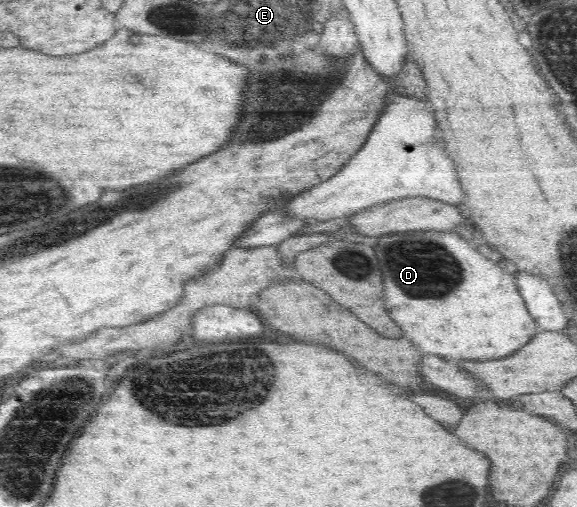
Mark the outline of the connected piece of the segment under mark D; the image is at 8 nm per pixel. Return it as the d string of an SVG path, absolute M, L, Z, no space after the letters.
M455 231L385 234L378 238L373 249L379 259L379 269L385 281L385 307L389 309L391 319L421 351L451 359L493 361L515 353L537 333L537 325L525 309L525 303L517 291L515 277L503 271L490 257L483 257L475 243L467 243L467 240Z

